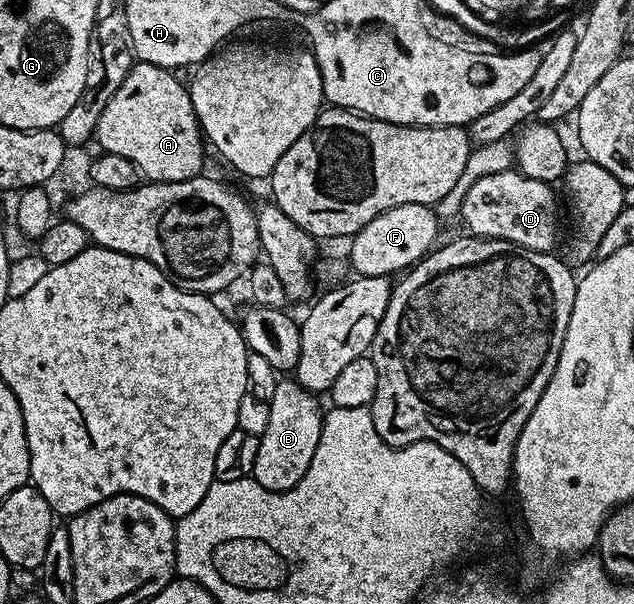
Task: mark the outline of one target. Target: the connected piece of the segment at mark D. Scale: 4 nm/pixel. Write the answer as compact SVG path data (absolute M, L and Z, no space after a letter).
M511 168L500 173L492 173L480 177L466 196L464 196L460 218L468 226L471 235L482 238L504 239L516 243L520 247L530 248L531 251L549 253L554 247L558 234L558 206L555 190L549 183L527 177L519 170Z

